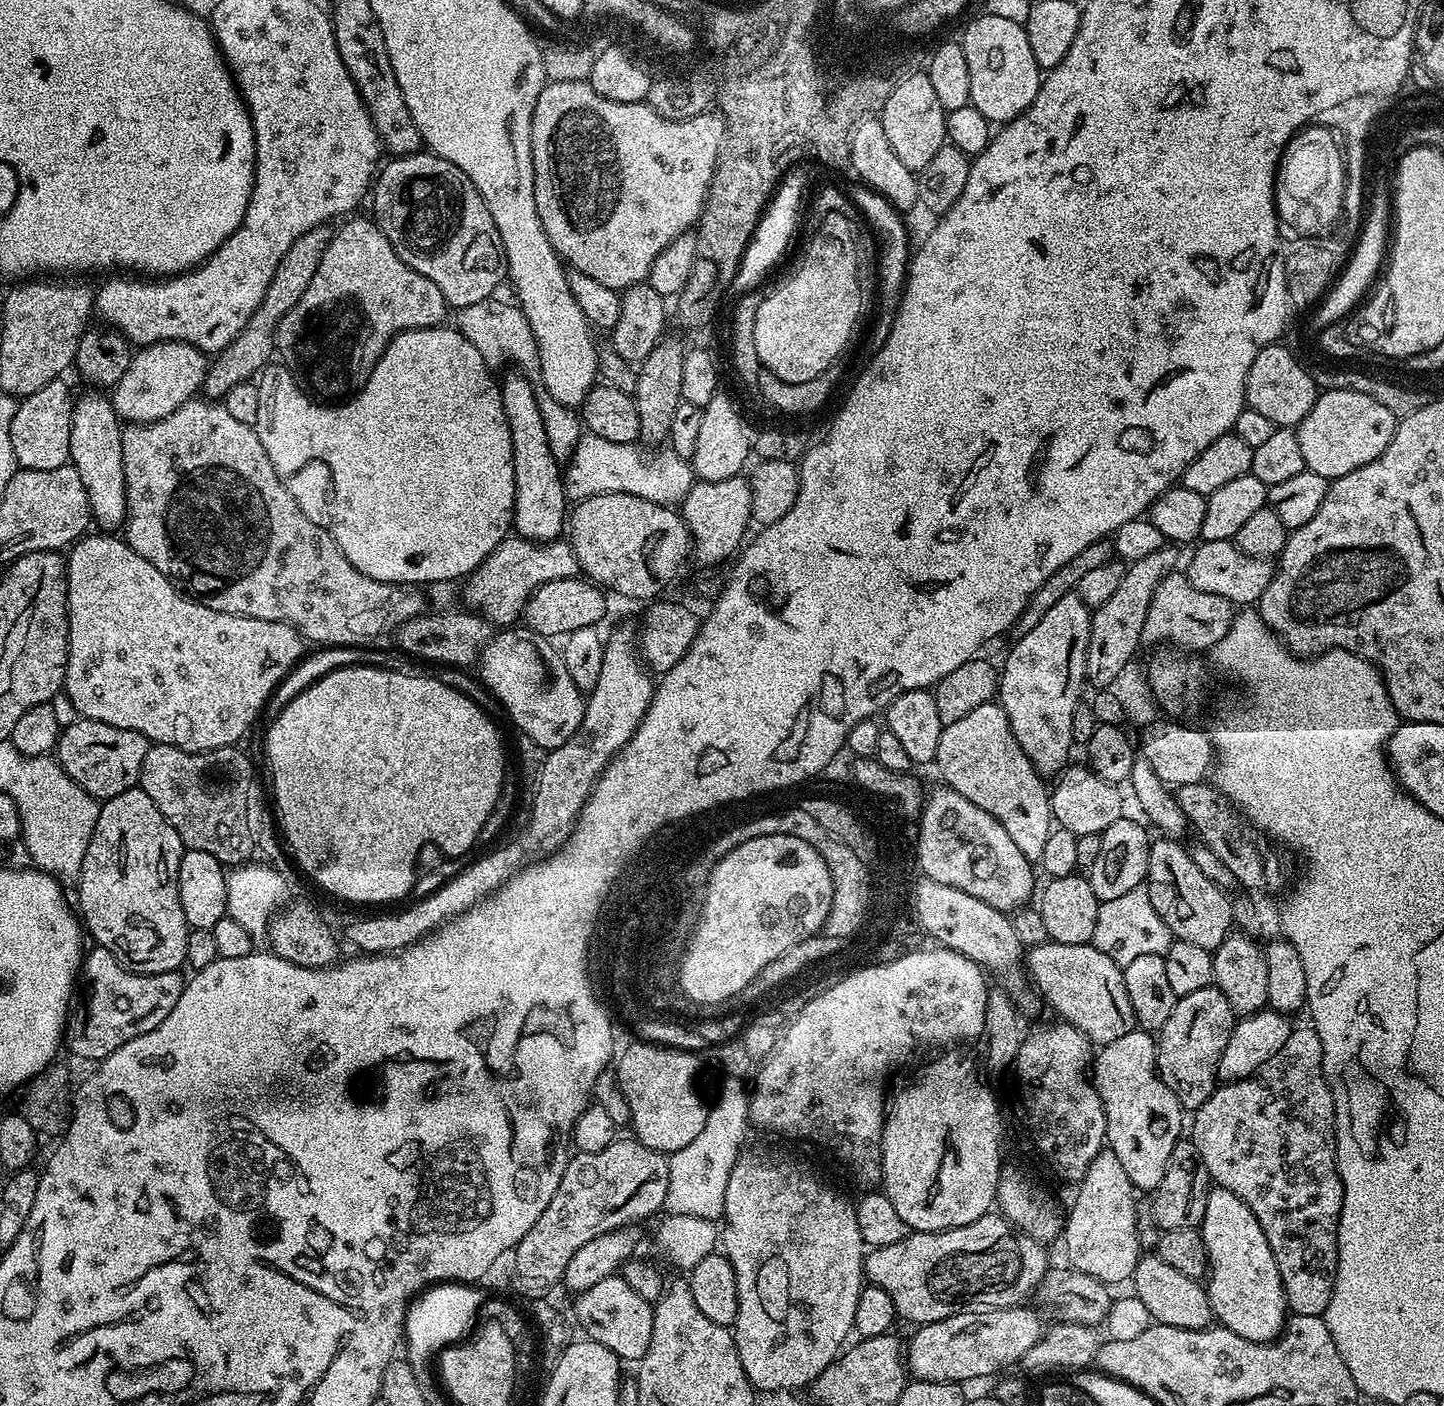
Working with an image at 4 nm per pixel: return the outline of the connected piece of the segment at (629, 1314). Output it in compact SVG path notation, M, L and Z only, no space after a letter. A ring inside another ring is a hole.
M620 1275L607 1276L602 1282L594 1282L576 1300L576 1320L585 1328L587 1339L605 1344L621 1361L639 1362L650 1346L650 1334L654 1330L653 1305L634 1294Z

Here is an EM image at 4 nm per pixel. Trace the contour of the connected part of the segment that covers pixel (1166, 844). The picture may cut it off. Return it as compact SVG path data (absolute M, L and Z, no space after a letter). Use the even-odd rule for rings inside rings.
M1153 839L1148 845L1146 887L1158 918L1166 922L1175 939L1215 950L1222 946L1222 942L1234 928L1229 893L1214 886L1214 882L1210 882L1210 878L1206 878L1202 870L1198 870L1191 851L1187 847L1183 848L1185 845L1181 841L1157 839Z

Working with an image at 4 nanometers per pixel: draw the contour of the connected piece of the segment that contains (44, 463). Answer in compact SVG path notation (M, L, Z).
M61 378L46 382L42 390L34 390L17 403L14 422L10 422L10 446L14 446L14 458L21 469L58 470L69 463L74 395L66 381Z

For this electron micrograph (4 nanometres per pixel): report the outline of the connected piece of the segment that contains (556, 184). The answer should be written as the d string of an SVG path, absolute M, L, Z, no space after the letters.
M579 80L578 82L548 82L545 83L542 94L538 94L536 105L534 106L534 118L532 119L532 161L534 162L534 202L538 206L538 218L544 227L544 233L550 238L550 242L554 246L557 256L569 269L586 274L590 278L602 282L602 286L610 286L617 290L625 288L633 288L636 284L643 284L648 279L648 274L652 270L652 263L654 258L658 258L658 254L662 254L662 250L666 250L666 246L670 246L670 242L674 242L674 238L685 235L689 231L688 228L699 221L700 215L704 213L704 201L708 199L708 187L712 184L712 175L716 169L716 162L720 159L720 149L724 142L724 118L720 115L719 111L709 110L707 112L699 112L694 118L689 120L667 120L662 118L662 114L658 114L647 102L638 104L627 104L626 102L614 102L607 100L604 96L599 96L592 89L591 83Z

